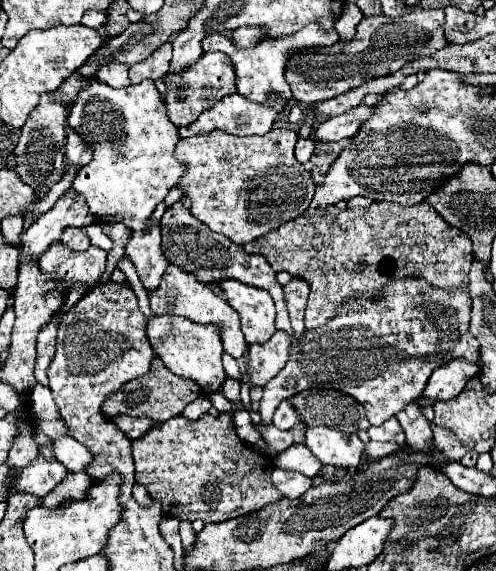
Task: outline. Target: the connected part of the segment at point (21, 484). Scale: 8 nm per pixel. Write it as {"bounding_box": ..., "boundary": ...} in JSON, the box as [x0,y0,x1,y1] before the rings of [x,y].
{"bounding_box":[16,454,68,498],"boundary":[[[38,454],[36,460],[32,460],[20,476],[16,476],[16,490],[36,494],[38,498],[44,498],[64,476],[68,470],[58,460],[46,460],[42,454]]]}

